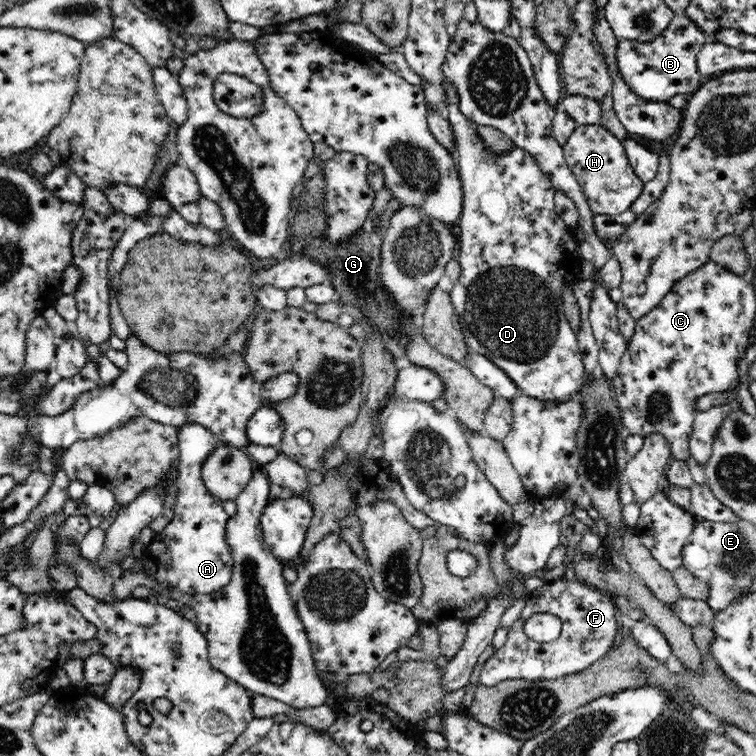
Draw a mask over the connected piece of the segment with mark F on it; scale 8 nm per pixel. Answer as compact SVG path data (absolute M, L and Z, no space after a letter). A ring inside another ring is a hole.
M570 575L545 582L527 597L517 621L508 628L506 643L484 663L480 670L482 685L496 685L504 679L527 681L554 680L586 670L611 652L614 636L618 636L618 610L609 593L580 582ZM536 613L550 613L562 621L562 632L553 642L536 642L528 638L523 624Z

